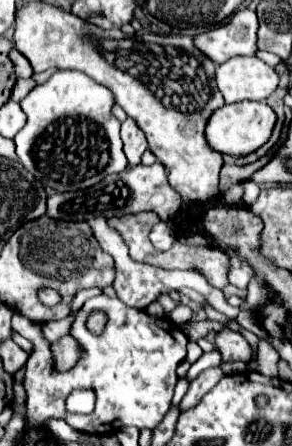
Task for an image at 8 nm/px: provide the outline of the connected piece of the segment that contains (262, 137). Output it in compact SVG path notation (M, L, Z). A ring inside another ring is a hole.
M244 101L244 103L224 105L212 113L212 117L206 125L206 139L208 139L210 147L216 151L234 155L234 157L242 157L242 155L248 155L248 153L260 149L270 139L274 123L276 123L276 113L272 111L272 107L266 101L262 101L262 103Z

